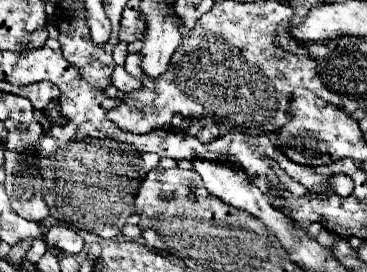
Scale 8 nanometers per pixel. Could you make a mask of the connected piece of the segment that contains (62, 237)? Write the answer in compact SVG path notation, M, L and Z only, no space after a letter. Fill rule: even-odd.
M50 226L46 232L44 232L44 240L50 248L56 248L56 250L62 250L66 254L80 254L82 248L84 248L84 240L68 226Z

